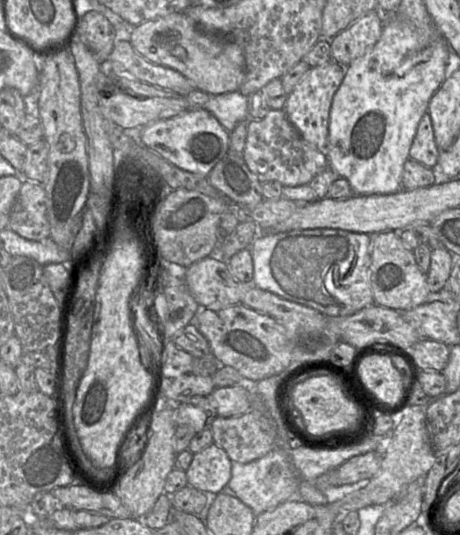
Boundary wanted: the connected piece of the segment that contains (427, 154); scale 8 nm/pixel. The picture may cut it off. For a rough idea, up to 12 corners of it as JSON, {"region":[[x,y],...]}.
{"region":[[427,112],[418,125],[409,158],[437,169],[439,151]]}

